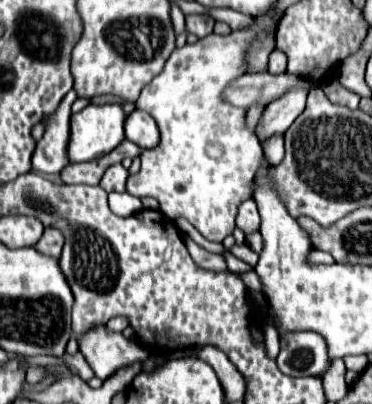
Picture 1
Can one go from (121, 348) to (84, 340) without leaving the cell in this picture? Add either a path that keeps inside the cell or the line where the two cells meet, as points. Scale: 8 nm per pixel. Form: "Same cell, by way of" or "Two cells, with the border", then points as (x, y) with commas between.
Same cell, by way of (120, 342)

